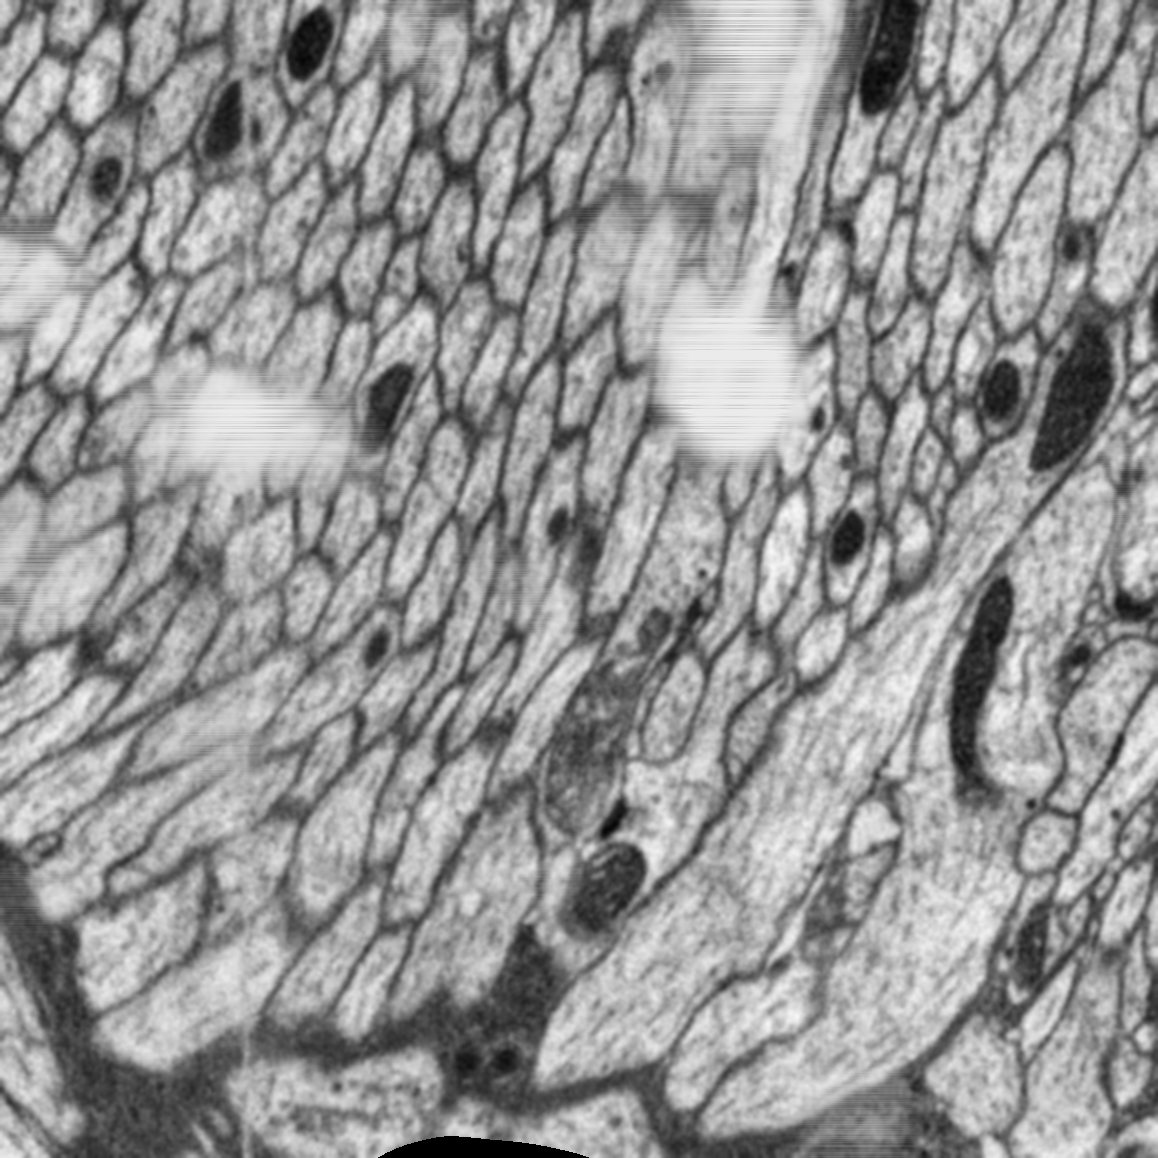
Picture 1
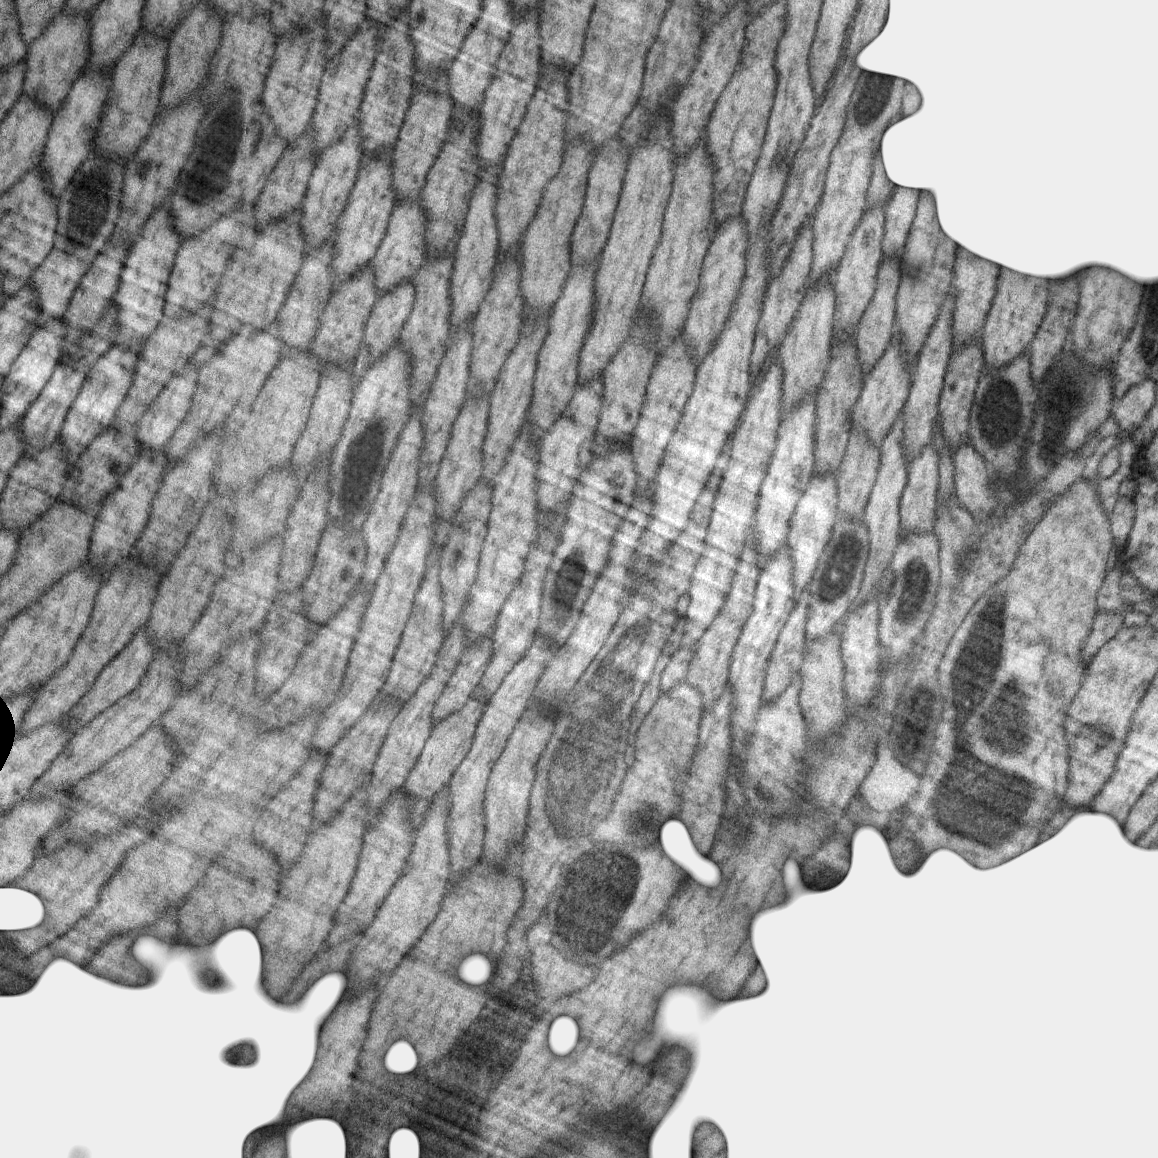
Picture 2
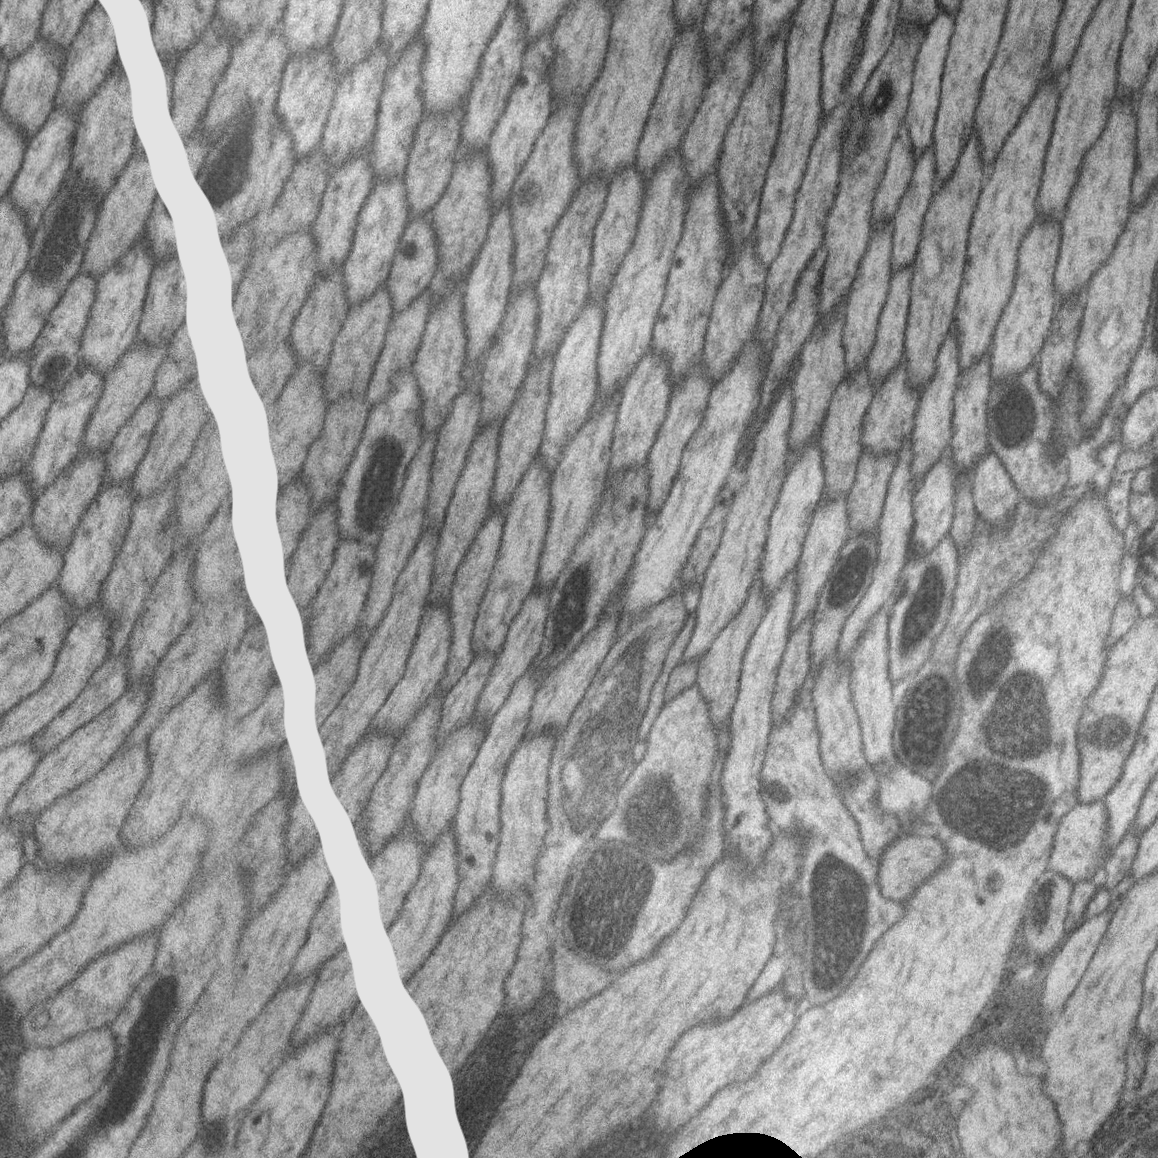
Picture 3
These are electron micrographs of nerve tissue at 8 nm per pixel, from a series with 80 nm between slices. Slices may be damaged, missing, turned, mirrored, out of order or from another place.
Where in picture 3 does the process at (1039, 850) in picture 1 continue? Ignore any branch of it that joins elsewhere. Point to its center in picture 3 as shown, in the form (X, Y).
(1078, 852)

